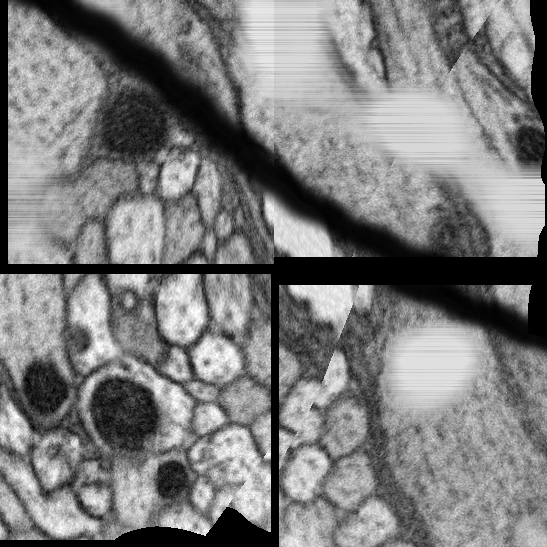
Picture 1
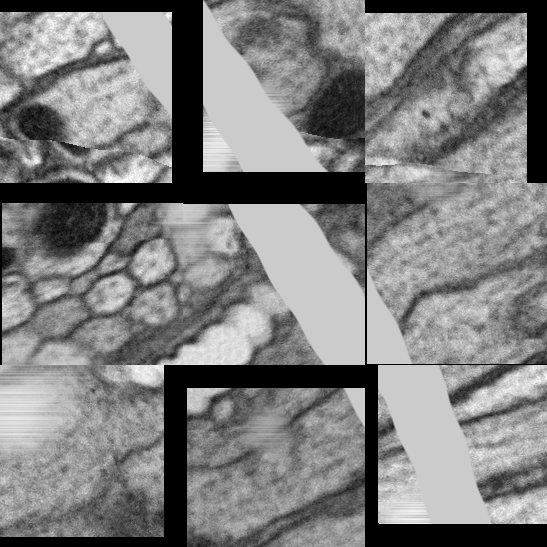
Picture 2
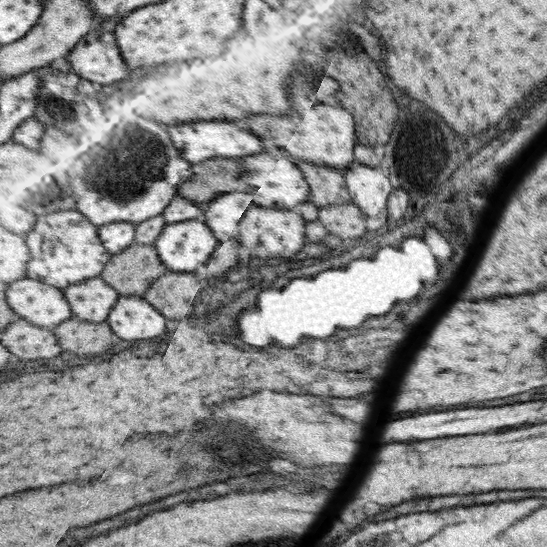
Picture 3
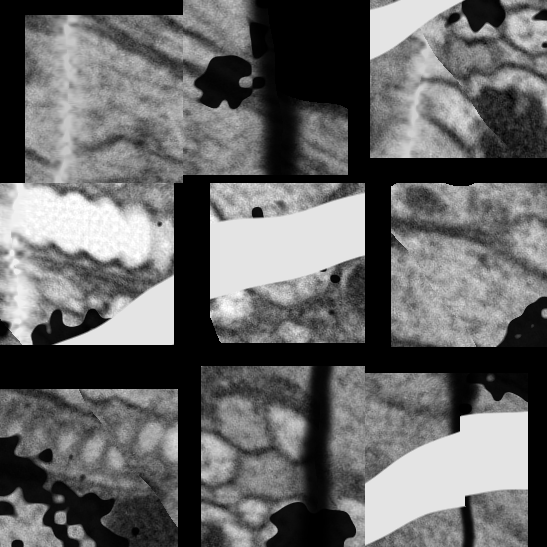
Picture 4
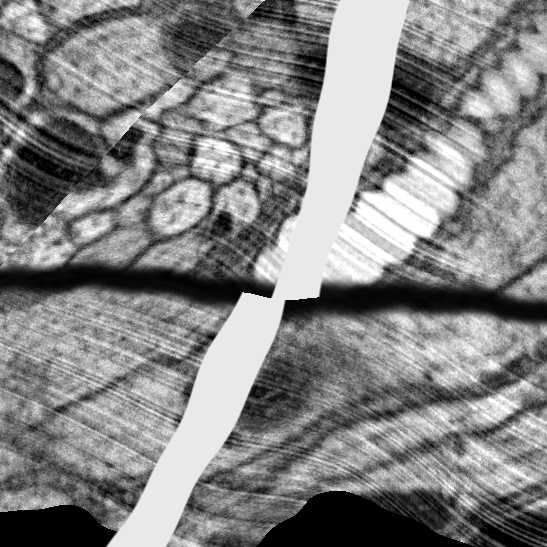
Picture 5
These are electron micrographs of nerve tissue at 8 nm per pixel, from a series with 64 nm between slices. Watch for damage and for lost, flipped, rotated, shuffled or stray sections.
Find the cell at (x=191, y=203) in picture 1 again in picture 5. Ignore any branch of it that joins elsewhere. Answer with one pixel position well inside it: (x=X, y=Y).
(x=251, y=141)

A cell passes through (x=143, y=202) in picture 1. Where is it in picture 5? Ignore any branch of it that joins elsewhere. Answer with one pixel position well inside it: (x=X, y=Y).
(x=231, y=101)

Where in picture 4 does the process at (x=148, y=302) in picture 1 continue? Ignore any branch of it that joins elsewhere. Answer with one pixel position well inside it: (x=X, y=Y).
(x=458, y=54)

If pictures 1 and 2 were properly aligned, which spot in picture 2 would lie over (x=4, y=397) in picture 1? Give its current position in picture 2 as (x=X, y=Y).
(x=23, y=83)

